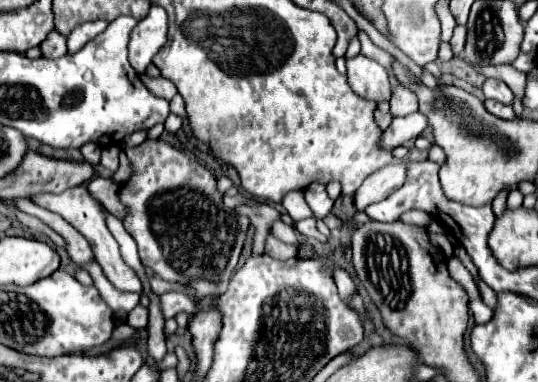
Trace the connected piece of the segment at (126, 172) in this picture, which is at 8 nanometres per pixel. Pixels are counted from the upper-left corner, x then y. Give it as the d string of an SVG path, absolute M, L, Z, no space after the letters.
M124 151L120 153L120 169L114 173L114 181L116 183L124 183L126 179L130 177L130 169L128 169L128 159L126 159L126 155L124 155Z

